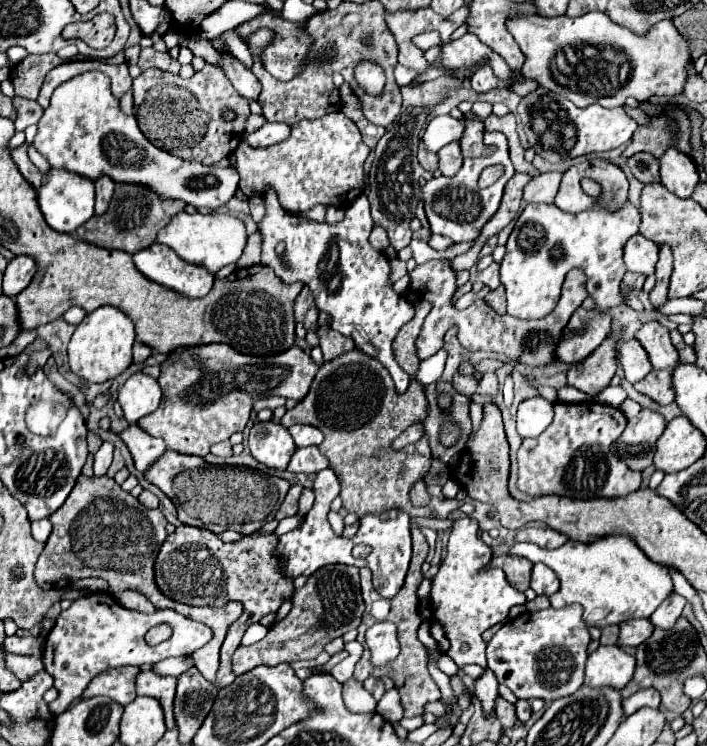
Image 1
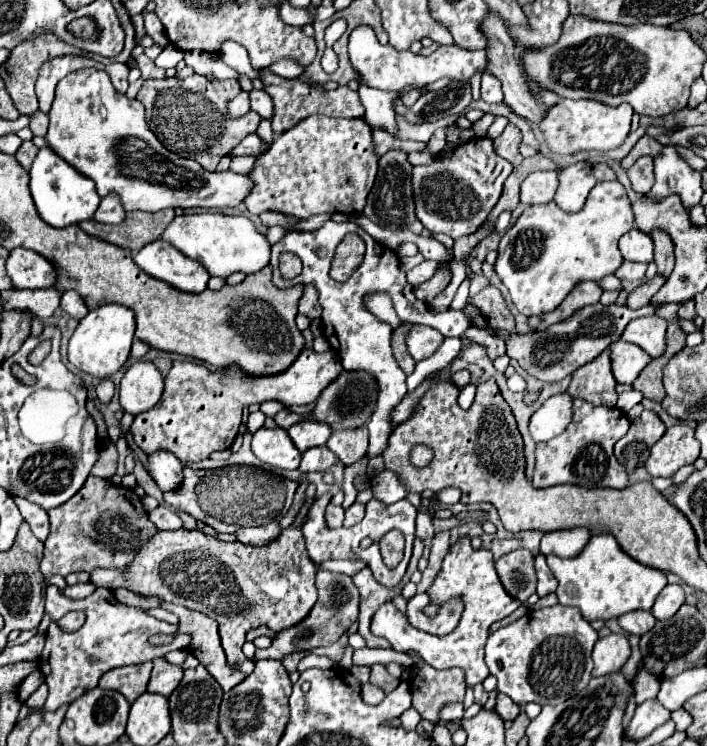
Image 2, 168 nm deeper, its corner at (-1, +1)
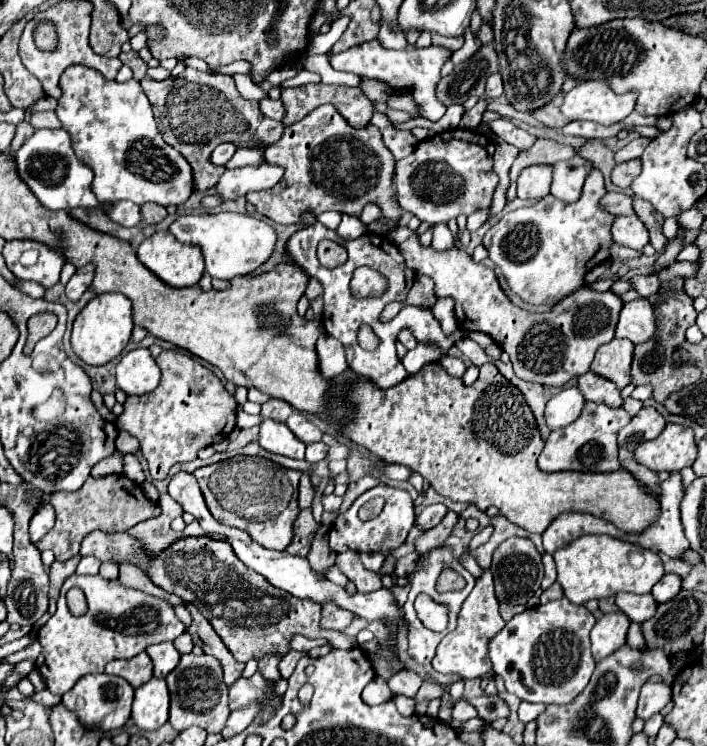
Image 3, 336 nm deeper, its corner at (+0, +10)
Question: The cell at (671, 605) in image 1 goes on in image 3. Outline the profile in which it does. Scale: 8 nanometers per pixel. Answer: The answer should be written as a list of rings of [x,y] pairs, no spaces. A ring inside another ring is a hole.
[[[665,574],[651,590],[651,594],[655,596],[655,600],[659,604],[669,602],[671,598],[675,598],[681,592],[681,576],[677,574]]]

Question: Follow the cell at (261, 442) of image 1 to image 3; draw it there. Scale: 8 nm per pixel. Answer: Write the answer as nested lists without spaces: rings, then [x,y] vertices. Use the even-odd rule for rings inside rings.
[[[275,420],[261,422],[259,444],[267,452],[281,454],[281,456],[295,458],[295,460],[303,460],[303,454],[305,454],[305,444],[293,436],[293,432],[287,428],[287,424],[275,422]]]

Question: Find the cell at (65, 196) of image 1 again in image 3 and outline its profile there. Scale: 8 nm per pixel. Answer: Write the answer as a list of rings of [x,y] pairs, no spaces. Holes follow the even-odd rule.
[[[35,130],[35,134],[15,152],[15,162],[21,178],[45,208],[71,210],[79,206],[87,209],[100,206],[91,190],[93,170],[77,160],[71,148],[71,138],[65,130]]]

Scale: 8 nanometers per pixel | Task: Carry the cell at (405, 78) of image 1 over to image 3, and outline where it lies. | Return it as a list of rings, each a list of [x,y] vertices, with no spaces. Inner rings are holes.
[[[371,40],[371,42],[361,42],[351,46],[349,50],[331,56],[329,62],[335,70],[343,70],[343,72],[353,72],[359,78],[373,78],[373,80],[381,80],[387,82],[393,90],[407,90],[413,94],[413,98],[417,100],[419,108],[421,108],[421,116],[429,118],[429,120],[439,120],[445,112],[447,106],[443,106],[437,98],[435,98],[435,86],[439,82],[439,70],[443,68],[443,64],[451,58],[451,50],[449,48],[441,48],[441,46],[429,46],[429,48],[409,48],[409,50],[389,50],[385,46],[381,46],[379,40]]]

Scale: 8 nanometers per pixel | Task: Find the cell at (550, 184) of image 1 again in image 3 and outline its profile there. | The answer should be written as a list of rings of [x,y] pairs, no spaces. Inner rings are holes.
[[[529,166],[517,178],[517,196],[523,200],[541,200],[549,194],[553,180],[551,166]]]

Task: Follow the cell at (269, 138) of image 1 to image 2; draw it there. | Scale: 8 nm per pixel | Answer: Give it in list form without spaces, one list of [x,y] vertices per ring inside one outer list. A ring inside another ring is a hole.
[[[252,133],[252,135],[248,135],[240,145],[236,145],[230,153],[228,153],[228,157],[242,157],[242,155],[258,155],[262,149],[264,149],[266,145],[262,143],[262,139],[256,135],[256,133]]]

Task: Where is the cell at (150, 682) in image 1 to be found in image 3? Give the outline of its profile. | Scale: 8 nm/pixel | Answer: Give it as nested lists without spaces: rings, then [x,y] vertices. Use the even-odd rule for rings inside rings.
[[[163,642],[147,648],[147,654],[153,660],[153,676],[155,678],[165,678],[177,664],[181,654],[175,650],[173,642]]]

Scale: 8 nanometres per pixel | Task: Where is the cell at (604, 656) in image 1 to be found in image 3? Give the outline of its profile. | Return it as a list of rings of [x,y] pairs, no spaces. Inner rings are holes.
[[[623,612],[603,614],[603,618],[597,620],[597,624],[591,630],[591,648],[593,648],[593,658],[597,662],[601,662],[627,642],[629,624],[631,622]]]

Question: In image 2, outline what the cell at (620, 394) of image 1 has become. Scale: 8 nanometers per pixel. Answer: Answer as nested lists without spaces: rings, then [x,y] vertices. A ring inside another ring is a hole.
[[[632,389],[632,391],[622,393],[622,395],[618,397],[618,405],[616,405],[616,407],[618,407],[620,411],[628,413],[628,411],[630,411],[630,409],[632,409],[636,403],[640,403],[642,399],[644,399],[644,395],[642,395],[640,391],[634,391],[634,389]]]

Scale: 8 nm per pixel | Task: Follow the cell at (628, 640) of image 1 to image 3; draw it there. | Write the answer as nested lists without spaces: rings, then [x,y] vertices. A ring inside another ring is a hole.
[[[619,594],[615,596],[615,604],[621,608],[621,612],[625,612],[629,616],[629,620],[633,622],[645,622],[649,618],[655,616],[657,610],[657,602],[651,594]]]

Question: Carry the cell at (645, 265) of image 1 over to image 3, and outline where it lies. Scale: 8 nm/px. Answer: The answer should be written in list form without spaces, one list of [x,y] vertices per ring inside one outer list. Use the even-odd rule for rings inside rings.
[[[635,216],[617,218],[611,228],[611,234],[617,244],[639,250],[639,252],[649,244],[649,232],[647,232],[645,224]]]

